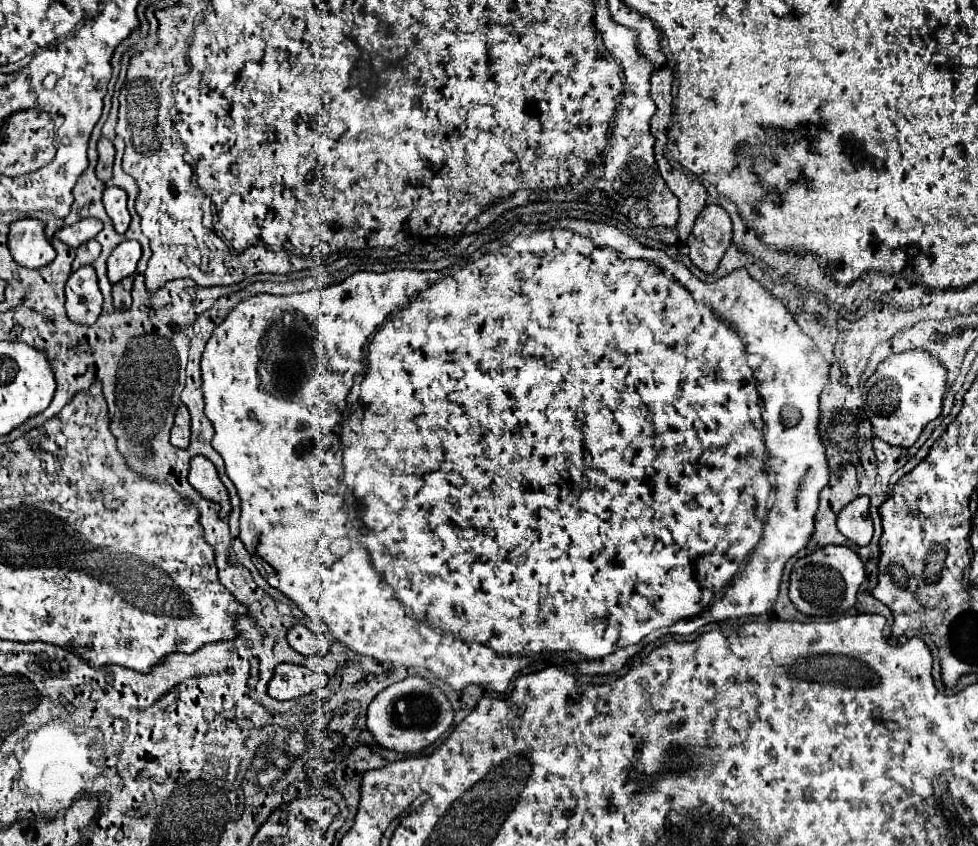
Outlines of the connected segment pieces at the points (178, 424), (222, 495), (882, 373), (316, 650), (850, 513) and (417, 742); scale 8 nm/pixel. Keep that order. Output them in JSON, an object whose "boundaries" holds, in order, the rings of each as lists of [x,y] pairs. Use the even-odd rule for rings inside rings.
{"boundaries":[[[[179,406],[175,414],[175,426],[171,430],[171,444],[177,448],[187,448],[191,436],[191,420],[185,406]]],[[[193,456],[191,460],[191,470],[189,470],[189,484],[207,500],[217,502],[221,506],[219,518],[227,518],[231,512],[231,502],[229,494],[219,480],[215,466],[205,460],[205,456]]],[[[921,348],[905,350],[883,360],[863,386],[865,414],[875,428],[875,436],[895,446],[913,446],[923,428],[941,414],[947,390],[945,380],[947,370],[943,364],[937,360],[937,356]]],[[[295,624],[287,630],[287,642],[295,652],[299,652],[303,656],[327,654],[329,646],[331,646],[331,642],[327,638],[313,634],[309,628],[305,628],[301,624]]],[[[869,496],[853,500],[837,516],[837,528],[857,546],[867,546],[873,538],[873,522],[869,518]]],[[[421,676],[405,678],[383,692],[379,692],[367,710],[367,730],[379,742],[379,746],[399,752],[399,754],[415,754],[425,746],[433,744],[441,738],[453,722],[453,708],[445,694],[431,686]]]]}

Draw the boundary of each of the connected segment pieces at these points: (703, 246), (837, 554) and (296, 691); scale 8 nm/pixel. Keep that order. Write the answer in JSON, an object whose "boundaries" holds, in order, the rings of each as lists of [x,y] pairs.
{"boundaries":[[[[707,206],[689,234],[689,258],[703,270],[713,272],[731,244],[731,218],[721,206]]],[[[825,546],[805,558],[799,558],[791,572],[789,598],[795,608],[807,616],[835,616],[843,614],[857,602],[857,590],[865,580],[865,566],[861,558],[847,546]]],[[[279,664],[275,668],[275,674],[269,682],[269,696],[275,700],[293,700],[305,694],[311,694],[313,690],[319,690],[327,684],[327,676],[321,672],[311,672],[307,666],[299,664]]]]}

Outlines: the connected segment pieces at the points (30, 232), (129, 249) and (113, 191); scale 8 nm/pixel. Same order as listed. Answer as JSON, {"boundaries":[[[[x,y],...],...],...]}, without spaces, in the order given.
{"boundaries":[[[[17,220],[9,230],[9,250],[13,260],[29,270],[39,270],[55,260],[53,246],[43,236],[39,220]]],[[[125,240],[121,242],[107,260],[107,278],[111,284],[117,284],[119,280],[131,276],[137,268],[137,262],[141,258],[141,246],[137,240]]],[[[107,188],[103,194],[103,204],[113,222],[113,228],[123,234],[131,224],[131,216],[127,210],[127,194],[121,188]]]]}

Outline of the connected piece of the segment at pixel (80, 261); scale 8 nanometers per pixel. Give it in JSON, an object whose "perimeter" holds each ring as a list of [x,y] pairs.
{"perimeter":[[[89,240],[89,244],[83,244],[81,248],[77,248],[77,256],[73,260],[73,272],[77,272],[81,266],[87,266],[87,264],[93,264],[97,260],[101,252],[101,244],[97,240]]]}

